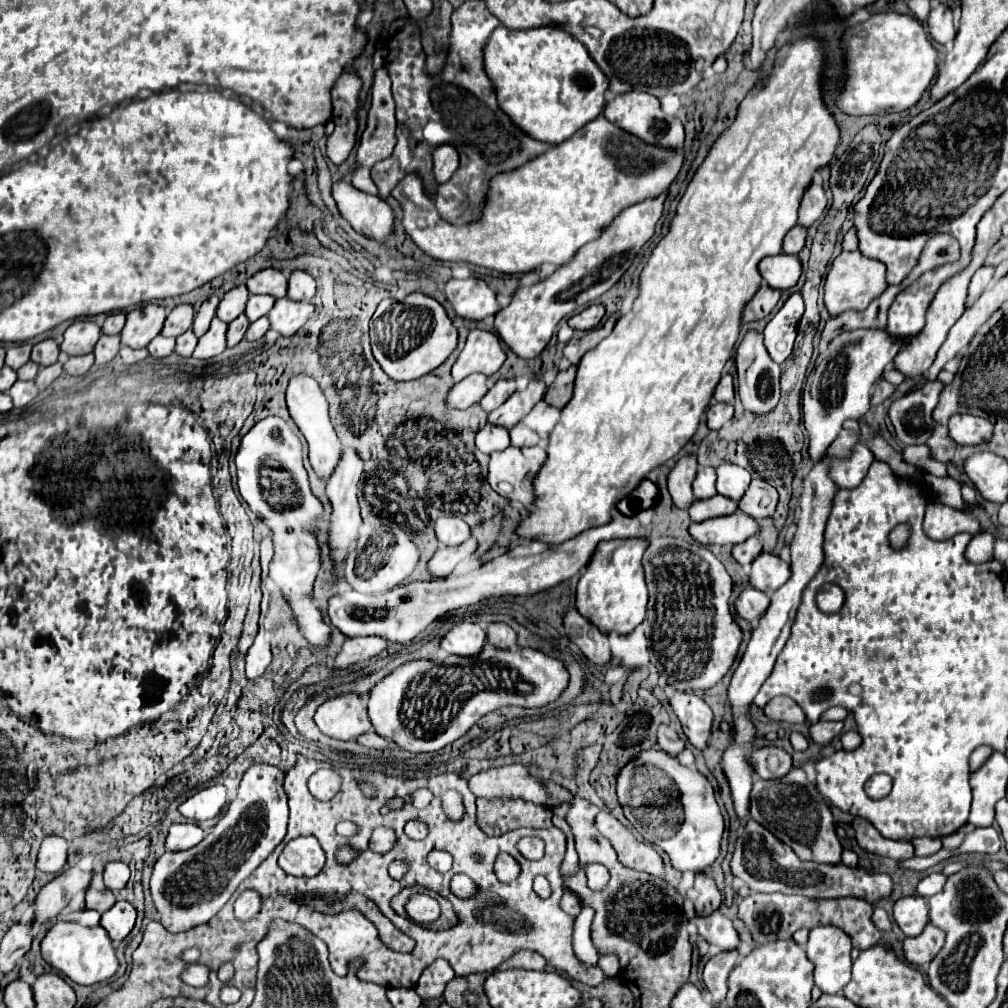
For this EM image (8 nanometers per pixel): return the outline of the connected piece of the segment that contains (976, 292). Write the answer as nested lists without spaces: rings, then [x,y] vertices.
[[[983,265],[975,271],[975,275],[971,277],[971,283],[969,283],[969,293],[967,293],[967,301],[965,301],[967,307],[973,305],[979,299],[979,295],[987,289],[993,273],[995,273],[995,267],[991,267],[991,265]]]

